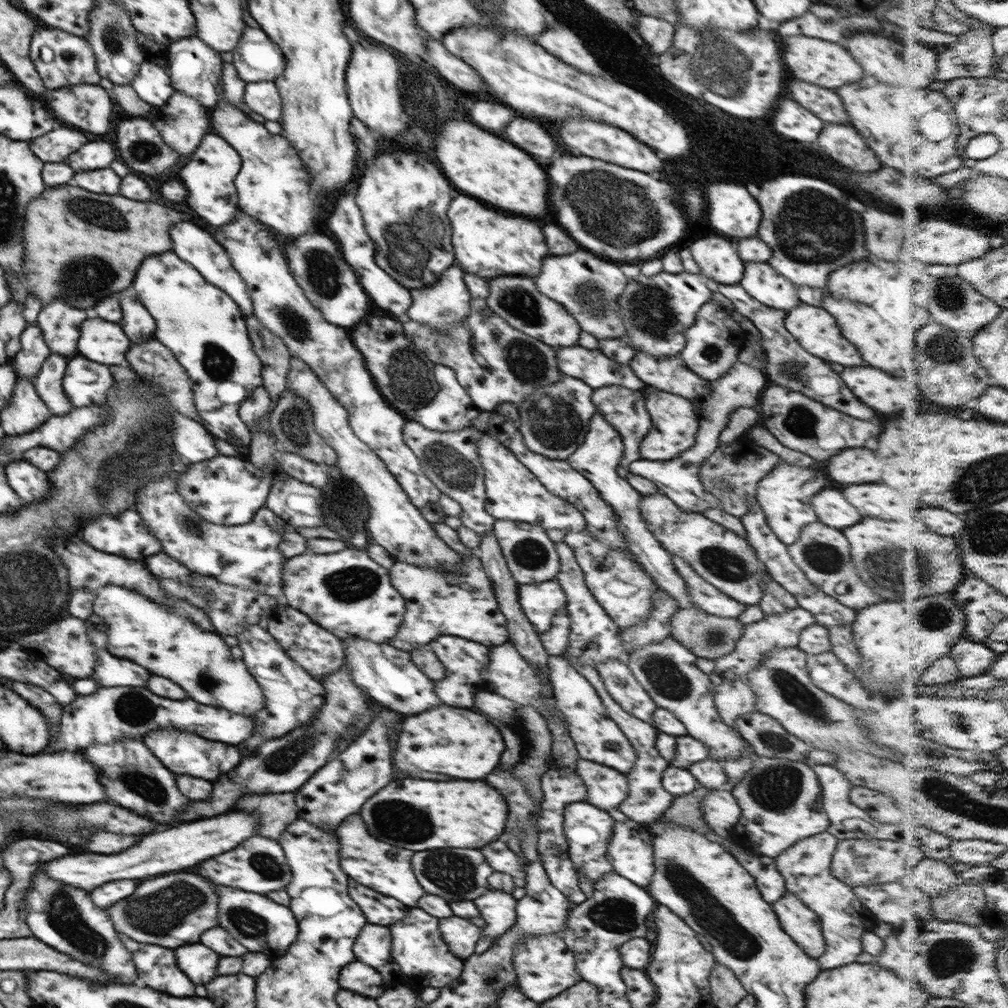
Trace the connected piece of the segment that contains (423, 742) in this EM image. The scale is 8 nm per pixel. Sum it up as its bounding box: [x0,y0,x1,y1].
[394,706,504,780]

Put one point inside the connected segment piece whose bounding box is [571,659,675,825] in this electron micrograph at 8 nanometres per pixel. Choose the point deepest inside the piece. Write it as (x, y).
(647, 800)

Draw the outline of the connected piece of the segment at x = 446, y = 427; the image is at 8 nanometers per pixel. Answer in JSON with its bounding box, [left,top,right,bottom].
[412,364,480,434]

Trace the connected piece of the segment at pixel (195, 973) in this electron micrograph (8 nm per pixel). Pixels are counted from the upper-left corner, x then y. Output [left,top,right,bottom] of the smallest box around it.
[174,943,220,984]

